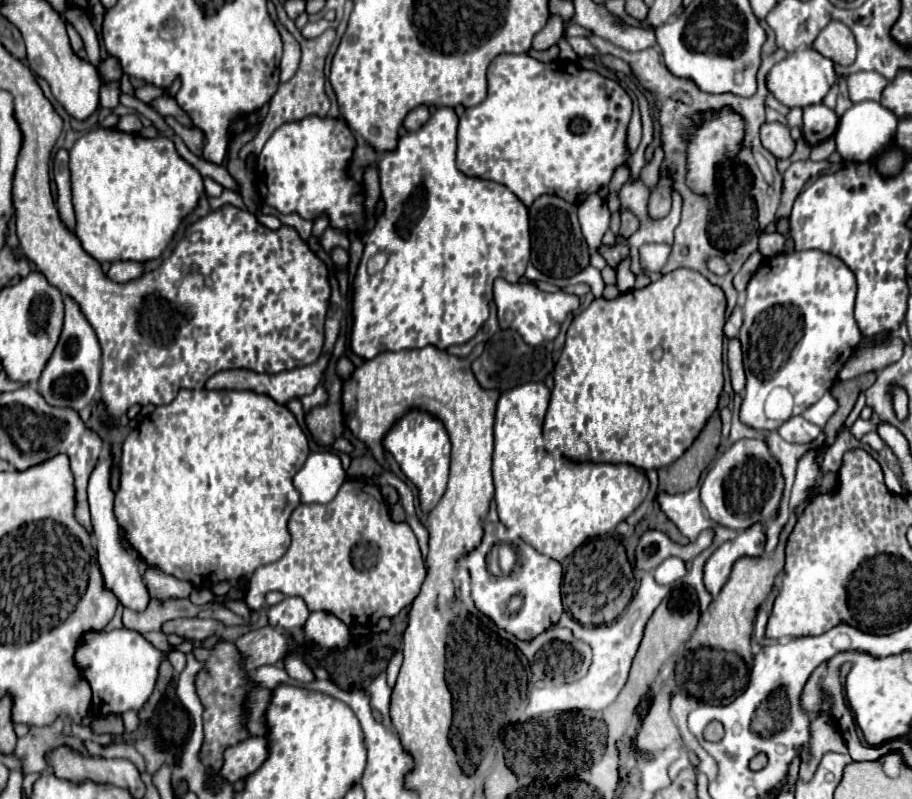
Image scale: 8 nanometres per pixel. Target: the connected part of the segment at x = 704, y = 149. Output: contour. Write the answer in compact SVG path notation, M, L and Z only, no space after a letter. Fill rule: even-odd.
M722 109L718 115L710 119L702 119L702 125L696 129L694 137L688 143L688 185L696 193L710 193L714 189L716 165L724 165L724 161L732 159L738 153L738 145L742 141L744 125L738 115L730 109Z

